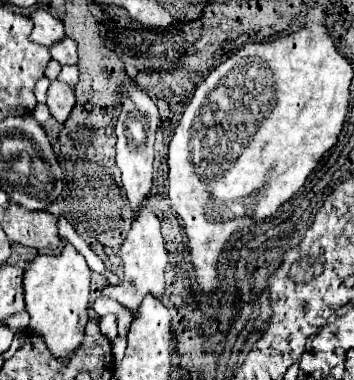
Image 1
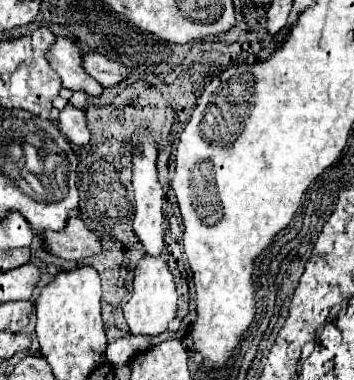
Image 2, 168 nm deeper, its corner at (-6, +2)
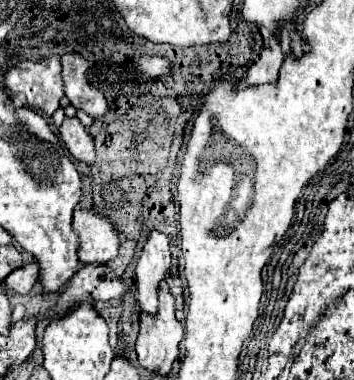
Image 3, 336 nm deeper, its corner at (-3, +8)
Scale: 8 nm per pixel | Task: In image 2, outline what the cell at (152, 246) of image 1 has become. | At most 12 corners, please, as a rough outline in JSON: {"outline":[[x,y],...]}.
{"outline":[[168,252],[146,254],[124,316],[132,334],[162,334],[176,316]]}

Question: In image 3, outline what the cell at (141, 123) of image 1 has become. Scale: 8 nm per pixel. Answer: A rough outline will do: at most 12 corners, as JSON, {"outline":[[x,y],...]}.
{"outline":[[153,230],[137,262],[137,314],[157,314],[171,266],[169,240]]}

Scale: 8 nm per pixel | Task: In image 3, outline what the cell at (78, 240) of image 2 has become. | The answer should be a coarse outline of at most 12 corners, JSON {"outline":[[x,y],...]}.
{"outline":[[77,208],[83,264],[119,254],[119,234],[101,214]]}

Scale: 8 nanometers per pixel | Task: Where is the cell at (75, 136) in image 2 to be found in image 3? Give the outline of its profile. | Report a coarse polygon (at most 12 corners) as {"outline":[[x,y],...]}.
{"outline":[[65,118],[59,136],[73,158],[95,162],[93,138],[77,118]]}

